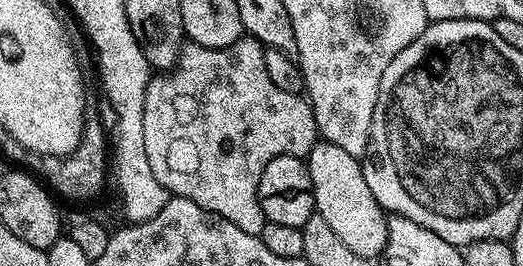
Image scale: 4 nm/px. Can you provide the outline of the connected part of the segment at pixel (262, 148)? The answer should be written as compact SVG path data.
M242 37L239 41L235 41L235 45L223 49L207 49L198 43L186 42L182 46L181 58L177 60L177 66L168 73L154 74L147 85L147 97L143 105L143 146L147 148L147 161L151 164L151 173L155 173L155 181L159 181L159 185L163 185L163 189L167 189L170 196L195 201L195 205L231 221L231 225L239 225L243 233L260 235L263 225L267 222L257 196L259 177L263 177L263 169L267 169L267 165L271 165L275 157L308 153L318 141L317 122L308 98L295 93L286 93L271 81L271 76L267 73L265 48L259 40L252 37Z

